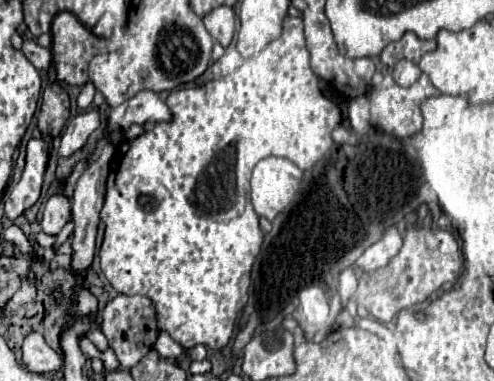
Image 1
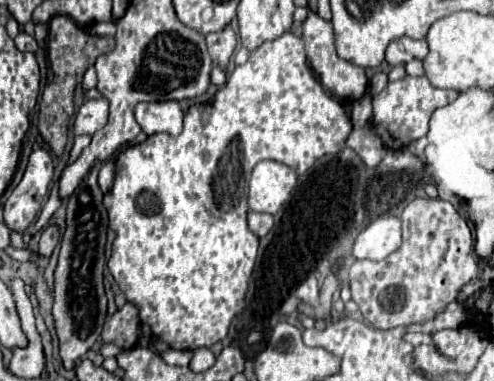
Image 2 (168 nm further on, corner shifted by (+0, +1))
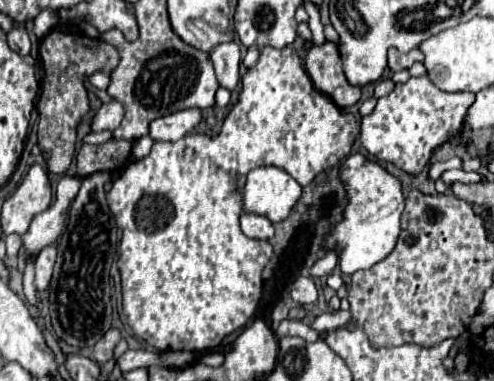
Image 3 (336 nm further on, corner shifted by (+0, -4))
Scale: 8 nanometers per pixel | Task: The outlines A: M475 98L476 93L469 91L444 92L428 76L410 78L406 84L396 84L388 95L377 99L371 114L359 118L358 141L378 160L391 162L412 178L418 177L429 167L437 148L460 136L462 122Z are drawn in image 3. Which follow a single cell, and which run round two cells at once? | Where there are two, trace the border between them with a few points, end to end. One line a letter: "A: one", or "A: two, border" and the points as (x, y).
A: one

